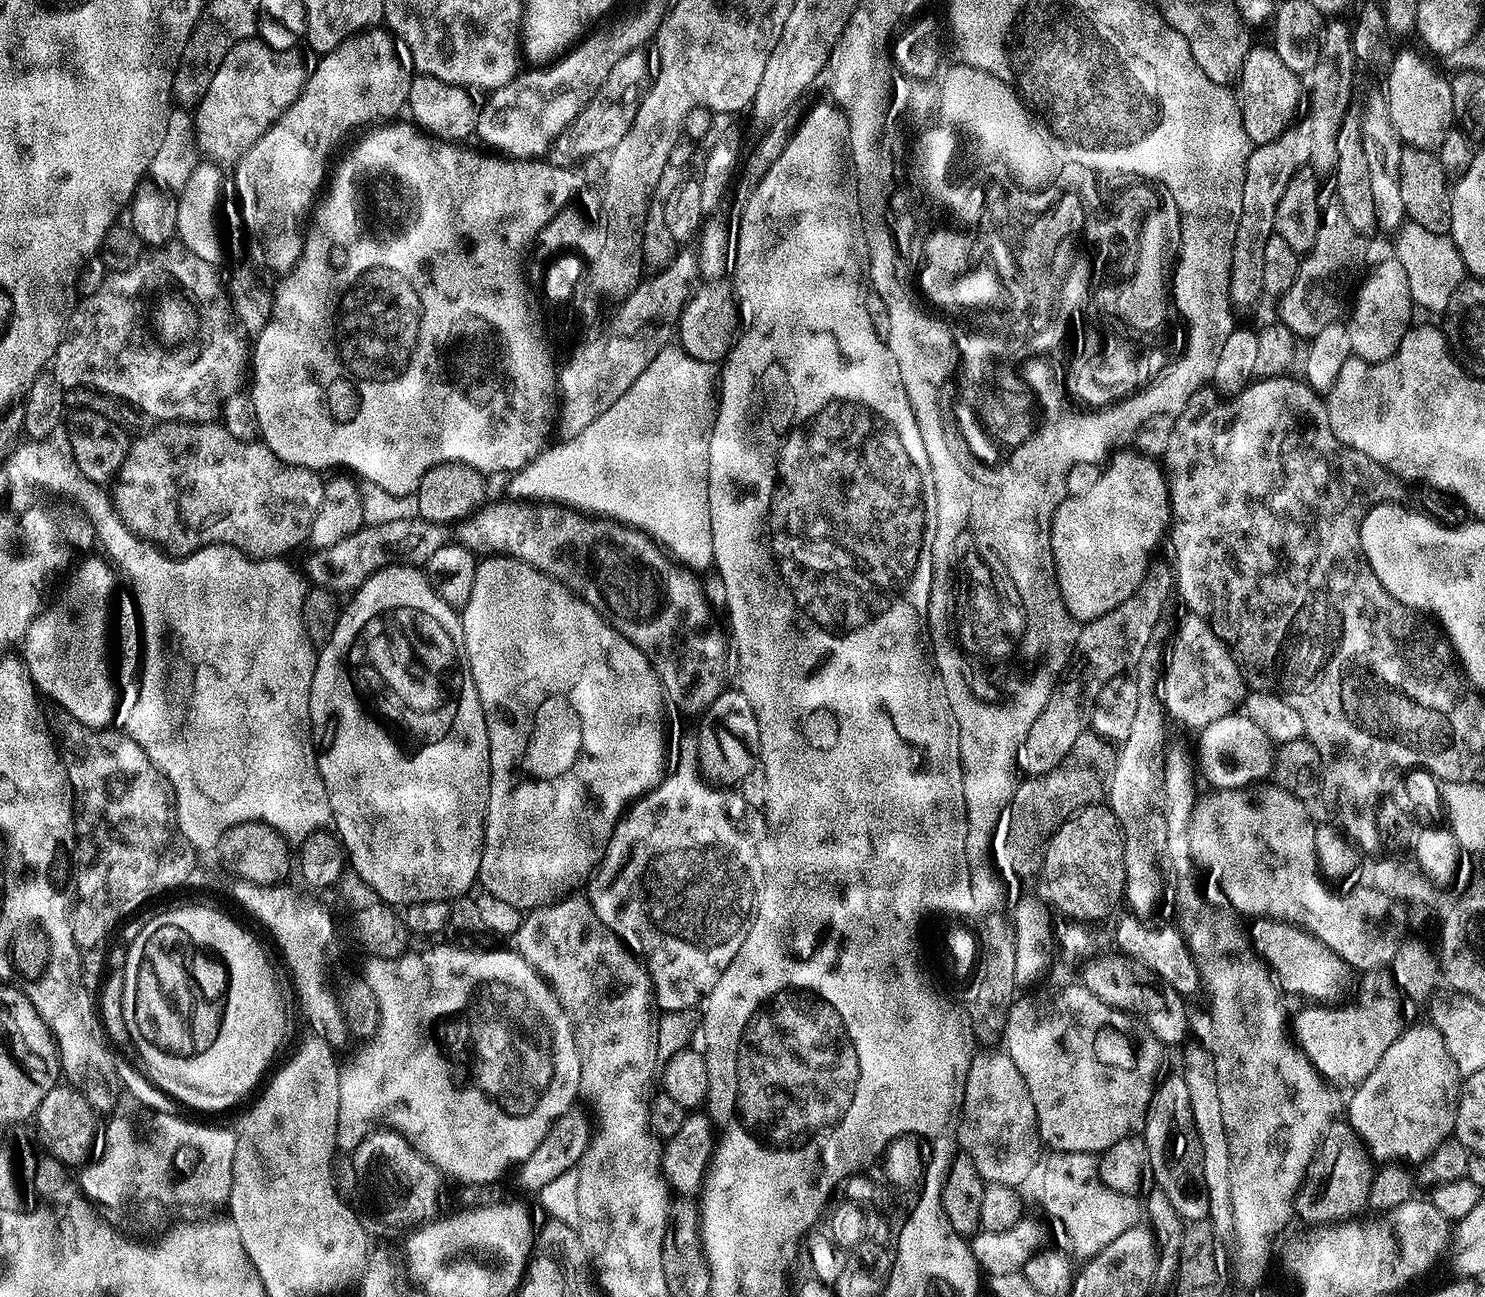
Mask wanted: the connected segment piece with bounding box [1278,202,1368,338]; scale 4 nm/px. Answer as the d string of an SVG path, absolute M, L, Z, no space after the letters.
M1335 202L1325 203L1320 216L1318 226L1318 238L1314 238L1314 246L1301 259L1300 269L1284 295L1279 297L1280 316L1279 323L1282 323L1292 331L1292 335L1297 338L1311 338L1318 334L1318 330L1330 324L1335 324L1349 311L1350 301L1354 296L1354 289L1360 284L1366 272L1364 259L1368 256L1368 248L1365 237L1358 234L1350 222L1346 219L1346 214L1342 214L1342 206Z

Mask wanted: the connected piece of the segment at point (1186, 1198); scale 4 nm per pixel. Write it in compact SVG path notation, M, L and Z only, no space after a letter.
M1183 1075L1166 1076L1153 1091L1142 1125L1142 1137L1149 1151L1150 1176L1160 1187L1157 1188L1159 1195L1167 1198L1180 1217L1188 1222L1200 1222L1208 1216L1208 1194L1204 1186L1200 1139L1190 1110L1190 1094L1186 1094Z

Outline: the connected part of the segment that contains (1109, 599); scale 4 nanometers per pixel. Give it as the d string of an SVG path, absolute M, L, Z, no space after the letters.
M1135 450L1119 452L1111 457L1112 465L1101 471L1098 483L1086 494L1068 496L1056 504L1046 532L1056 589L1066 610L1078 622L1098 618L1126 602L1147 573L1148 558L1156 543L1163 541L1169 531L1169 502L1161 465L1153 457L1141 456Z

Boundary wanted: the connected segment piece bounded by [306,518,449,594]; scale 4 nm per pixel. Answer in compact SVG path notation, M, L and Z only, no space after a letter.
M399 520L361 526L357 532L334 542L334 546L315 549L308 560L306 576L317 588L327 588L333 594L351 594L361 588L378 570L392 564L422 566L449 539L449 529L430 520Z

